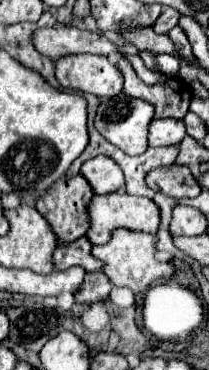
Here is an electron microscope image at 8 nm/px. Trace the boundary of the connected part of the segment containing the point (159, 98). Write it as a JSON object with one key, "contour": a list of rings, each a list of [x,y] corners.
{"contour":[[[120,59],[116,63],[120,73],[124,75],[124,93],[132,95],[136,99],[144,99],[156,107],[156,119],[182,119],[188,113],[188,103],[192,99],[190,87],[178,79],[170,77],[166,83],[158,85],[144,85],[138,75],[134,73],[132,65],[128,59]]]}

